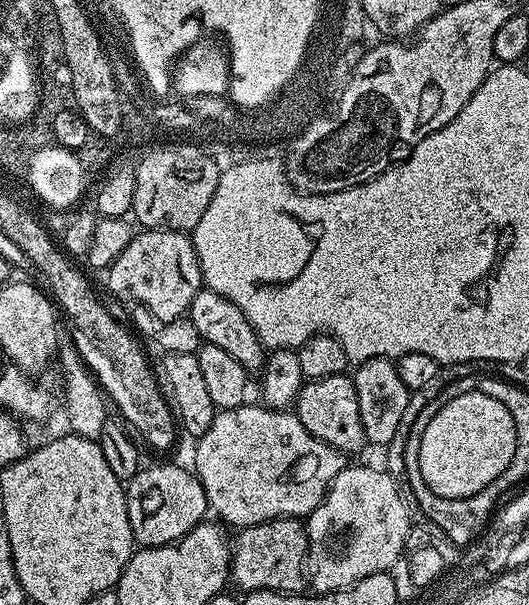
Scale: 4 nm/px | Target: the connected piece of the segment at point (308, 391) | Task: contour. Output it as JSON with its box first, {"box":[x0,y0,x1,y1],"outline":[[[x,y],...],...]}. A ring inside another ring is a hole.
{"box":[295,375,366,454],"outline":[[[352,375],[332,376],[306,382],[297,395],[295,414],[299,422],[307,426],[312,436],[319,438],[319,442],[343,454],[357,452],[361,447],[366,447],[363,418],[359,418],[359,394],[355,394]]]}

